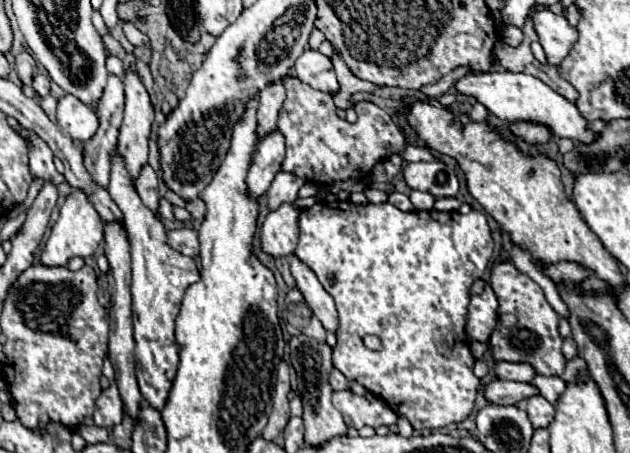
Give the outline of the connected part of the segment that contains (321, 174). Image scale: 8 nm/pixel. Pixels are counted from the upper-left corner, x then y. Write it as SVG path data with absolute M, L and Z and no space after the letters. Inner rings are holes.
M286 77L284 87L286 87L286 101L280 109L276 129L284 135L286 141L286 157L282 161L282 171L286 173L304 177L306 181L318 187L328 187L330 183L346 179L366 181L372 167L394 153L402 155L406 161L436 159L426 149L406 145L406 139L394 125L392 117L370 101L356 103L358 119L356 123L348 123L346 119L338 117L332 95L314 91L296 77Z

